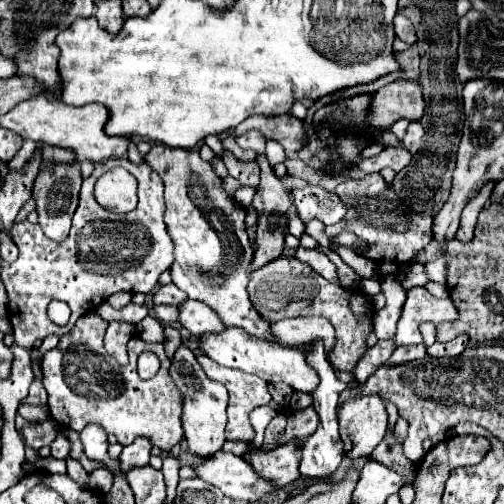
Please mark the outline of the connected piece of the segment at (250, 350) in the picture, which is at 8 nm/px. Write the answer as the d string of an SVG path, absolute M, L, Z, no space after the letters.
M226 327L220 333L206 333L198 341L200 349L216 363L258 375L268 383L286 383L302 393L310 393L318 383L318 375L312 371L312 367L308 367L308 363L304 363L304 355L300 349L288 349L278 343L270 343L268 339L258 339L256 335L250 335L240 327Z

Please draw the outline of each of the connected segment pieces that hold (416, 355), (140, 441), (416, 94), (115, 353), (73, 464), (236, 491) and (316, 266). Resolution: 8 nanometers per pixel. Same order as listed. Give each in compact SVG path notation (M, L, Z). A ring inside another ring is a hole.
M424 343L404 345L392 353L392 359L388 359L388 363L408 363L414 359L424 359L424 357L426 357L426 345Z
M138 437L134 443L126 445L120 453L120 463L122 463L122 471L126 473L128 467L142 467L148 463L150 459L150 451L152 451L152 441L146 437Z
M398 79L374 93L372 129L384 131L402 117L418 121L422 119L424 111L426 111L426 101L420 83L410 79Z
M112 321L106 329L106 337L104 337L104 343L106 343L106 353L110 357L116 359L116 363L120 367L126 367L128 365L128 353L126 353L126 343L128 339L136 333L136 325L132 323L120 323L120 321Z
M68 457L68 459L66 459L66 467L68 467L66 473L68 473L72 479L76 479L76 483L88 485L88 473L82 469L82 465L80 465L76 459Z
M224 451L204 457L200 465L194 465L192 469L200 479L218 487L234 501L256 501L274 489L274 485L260 479L242 457Z
M298 247L298 249L296 249L296 257L298 257L300 261L308 261L308 263L312 265L312 269L318 271L320 275L324 275L328 281L338 281L334 263L332 263L322 251L306 249L306 247Z

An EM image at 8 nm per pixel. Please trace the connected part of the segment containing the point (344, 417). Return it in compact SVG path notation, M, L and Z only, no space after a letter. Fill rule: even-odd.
M368 395L360 399L348 399L338 413L338 423L346 455L362 457L370 455L384 439L388 413L378 395Z

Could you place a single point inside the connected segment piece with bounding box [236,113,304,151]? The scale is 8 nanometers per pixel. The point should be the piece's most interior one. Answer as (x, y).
(286, 129)

